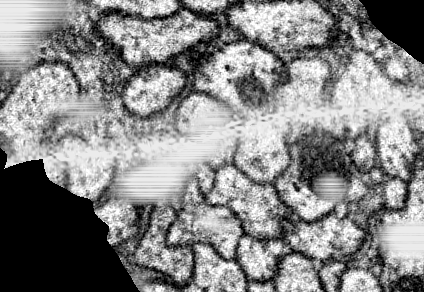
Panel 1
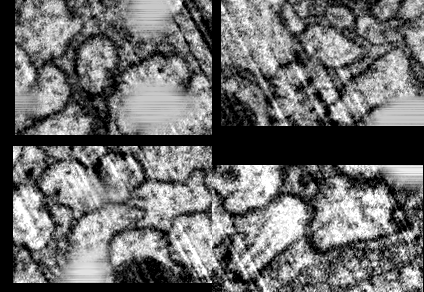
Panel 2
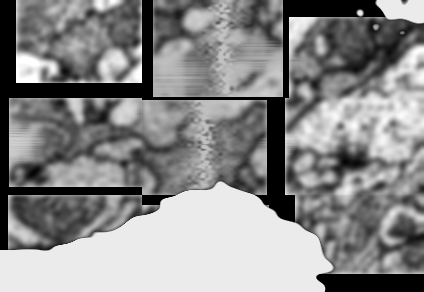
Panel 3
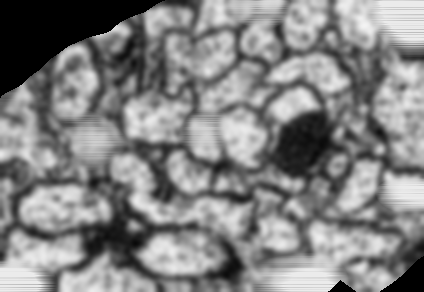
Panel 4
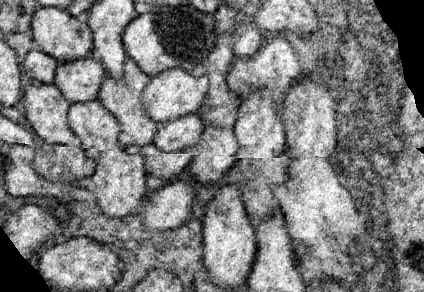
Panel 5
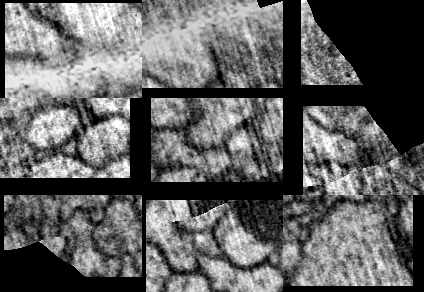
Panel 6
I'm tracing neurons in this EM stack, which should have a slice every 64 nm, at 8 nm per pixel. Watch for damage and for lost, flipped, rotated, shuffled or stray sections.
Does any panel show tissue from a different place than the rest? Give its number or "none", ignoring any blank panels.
3

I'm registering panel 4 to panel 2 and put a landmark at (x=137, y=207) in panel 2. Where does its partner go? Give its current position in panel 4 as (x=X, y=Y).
(x=267, y=75)

